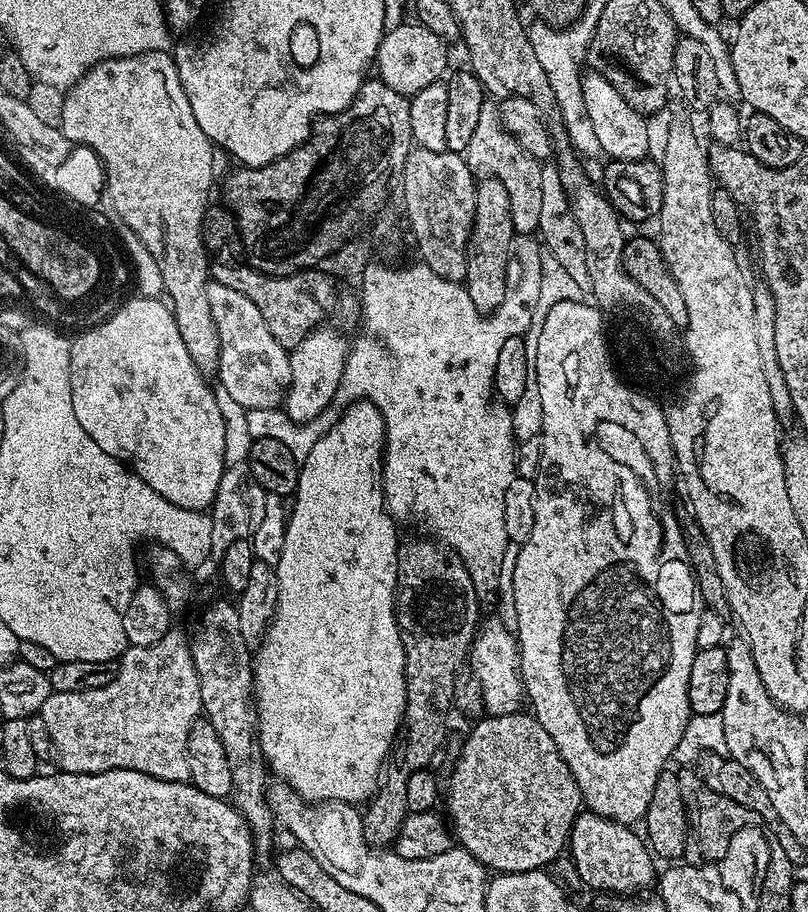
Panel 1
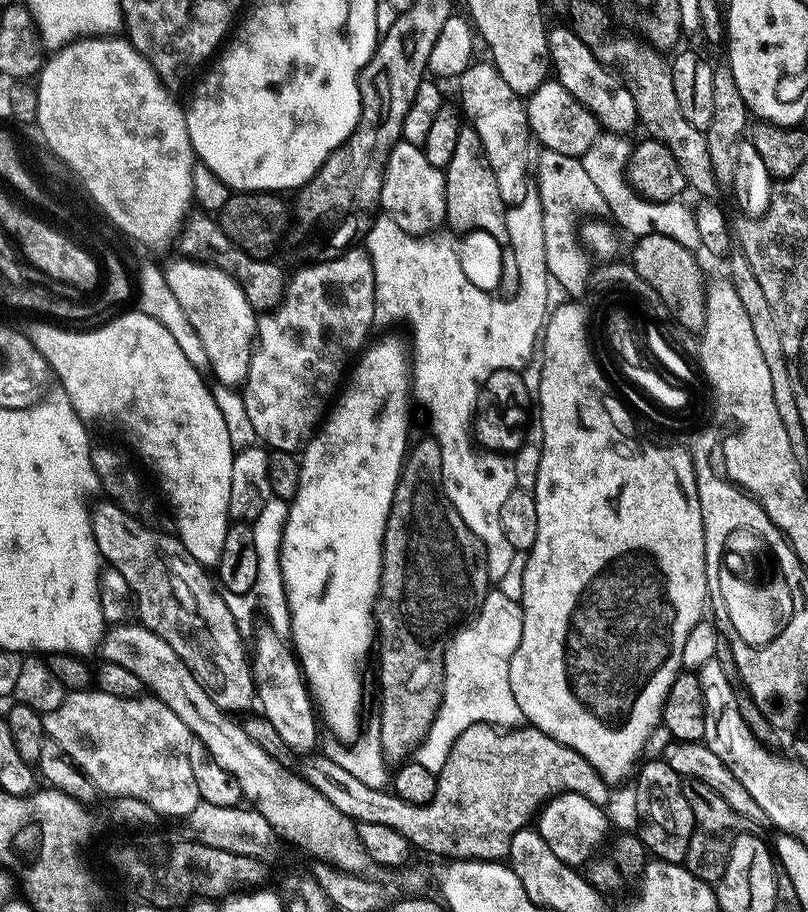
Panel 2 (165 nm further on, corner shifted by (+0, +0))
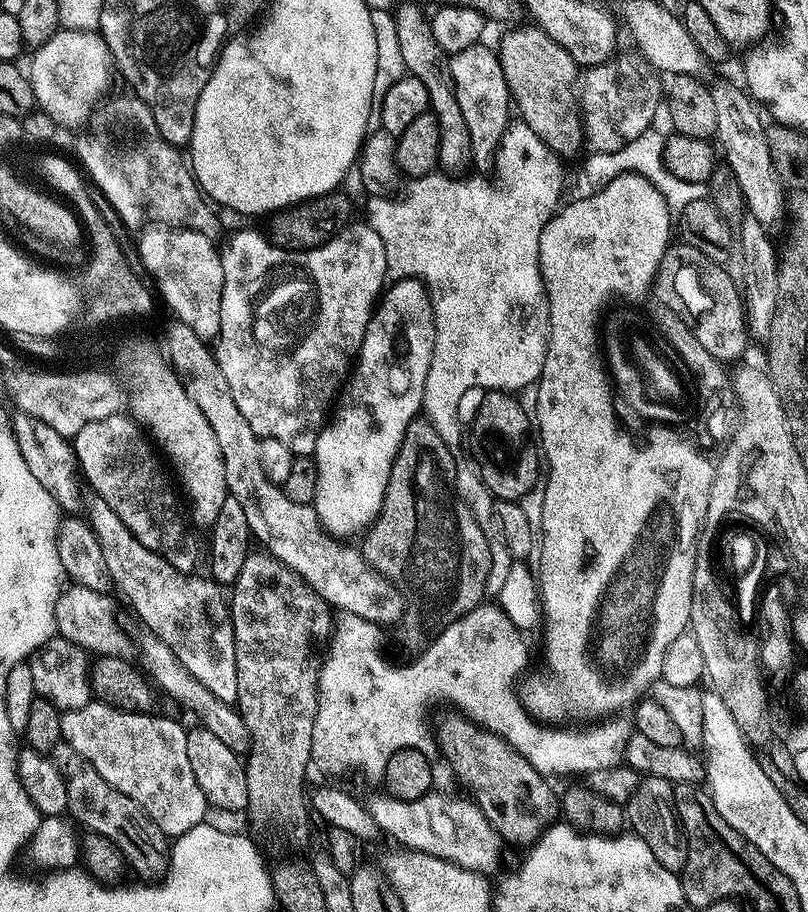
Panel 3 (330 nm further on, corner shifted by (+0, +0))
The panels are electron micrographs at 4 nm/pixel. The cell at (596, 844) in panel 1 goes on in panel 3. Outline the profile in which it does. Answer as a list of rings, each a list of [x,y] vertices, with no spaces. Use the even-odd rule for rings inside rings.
[[[451,714],[440,724],[438,728],[438,744],[444,747],[452,768],[464,779],[464,784],[469,788],[471,799],[475,801],[486,814],[486,818],[493,824],[502,839],[509,845],[524,844],[531,846],[540,839],[547,828],[552,827],[558,820],[558,792],[551,788],[549,781],[522,754],[512,751],[511,746],[501,736],[495,736],[493,732],[485,732],[479,724],[460,714]]]

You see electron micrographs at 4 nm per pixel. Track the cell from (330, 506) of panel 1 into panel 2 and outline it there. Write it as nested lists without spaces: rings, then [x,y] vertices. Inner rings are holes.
[[[384,336],[381,340],[374,340],[359,353],[358,359],[355,361],[355,364],[357,363],[356,369],[354,369],[354,364],[346,383],[343,385],[342,391],[335,397],[335,407],[325,415],[312,439],[302,449],[302,455],[299,457],[300,478],[298,480],[298,494],[289,503],[288,520],[284,524],[284,538],[280,543],[280,573],[283,574],[284,578],[286,612],[290,617],[290,624],[292,620],[290,644],[296,653],[297,660],[300,661],[301,669],[313,699],[318,703],[318,710],[322,715],[323,723],[325,720],[333,734],[342,740],[356,735],[360,728],[360,703],[364,700],[364,686],[360,682],[360,666],[368,651],[371,648],[373,651],[374,641],[378,636],[374,605],[376,595],[380,589],[380,567],[382,566],[382,546],[384,545],[384,535],[386,534],[386,518],[390,514],[390,506],[394,502],[394,490],[400,477],[400,468],[404,464],[405,455],[410,447],[410,439],[408,440],[408,411],[411,410],[412,404],[414,405],[412,360],[410,359],[409,341],[405,337],[403,340],[400,336]]]

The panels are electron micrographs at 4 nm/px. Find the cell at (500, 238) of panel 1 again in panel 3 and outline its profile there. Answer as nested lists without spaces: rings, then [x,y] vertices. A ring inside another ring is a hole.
[[[397,3],[394,8],[396,25],[398,26],[398,43],[402,49],[402,58],[408,67],[407,75],[418,78],[422,86],[426,86],[428,106],[438,118],[440,127],[440,163],[439,167],[448,174],[464,174],[467,168],[473,167],[470,129],[466,126],[466,118],[462,118],[462,106],[458,106],[456,83],[448,69],[449,57],[438,46],[434,38],[432,21],[429,13],[423,12],[416,4]]]

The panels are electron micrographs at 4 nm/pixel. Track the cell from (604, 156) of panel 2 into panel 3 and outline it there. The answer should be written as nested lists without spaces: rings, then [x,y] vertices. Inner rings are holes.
[[[650,127],[642,134],[638,134],[638,138],[634,138],[634,142],[630,142],[626,146],[622,146],[622,150],[614,150],[613,152],[592,152],[585,155],[584,160],[584,176],[592,183],[593,189],[605,188],[610,182],[614,182],[614,178],[625,176],[628,172],[638,174],[642,178],[646,178],[658,190],[658,194],[662,194],[662,198],[668,203],[669,209],[673,213],[679,214],[683,208],[690,206],[690,202],[705,199],[709,195],[709,185],[707,183],[695,184],[694,182],[682,182],[678,178],[674,178],[674,174],[670,174],[670,170],[666,170],[664,165],[664,142],[665,133],[656,132],[655,127]]]

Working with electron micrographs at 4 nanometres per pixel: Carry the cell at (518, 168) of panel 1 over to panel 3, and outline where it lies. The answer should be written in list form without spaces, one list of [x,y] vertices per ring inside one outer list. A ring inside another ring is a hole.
[[[477,42],[466,46],[466,50],[451,53],[448,69],[456,83],[456,97],[458,106],[462,106],[462,118],[466,118],[466,126],[470,129],[475,171],[480,174],[491,173],[496,167],[500,139],[510,121],[510,97],[499,55],[493,49],[491,52],[484,42]]]

